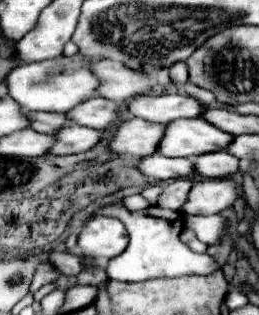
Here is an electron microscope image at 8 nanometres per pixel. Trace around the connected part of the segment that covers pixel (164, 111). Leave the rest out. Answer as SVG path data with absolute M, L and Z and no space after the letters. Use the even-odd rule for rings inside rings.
M139 95L129 101L129 113L133 117L149 119L153 123L169 123L173 119L193 119L205 111L205 105L189 95Z

